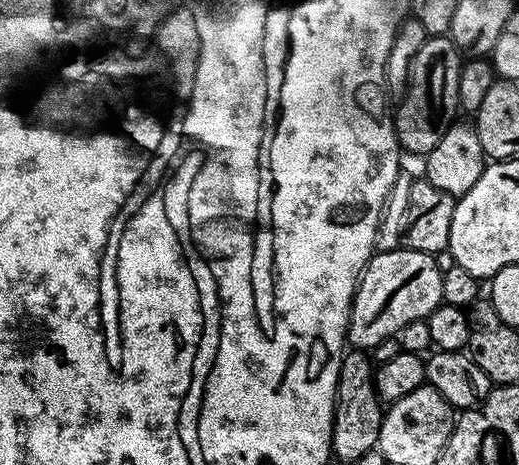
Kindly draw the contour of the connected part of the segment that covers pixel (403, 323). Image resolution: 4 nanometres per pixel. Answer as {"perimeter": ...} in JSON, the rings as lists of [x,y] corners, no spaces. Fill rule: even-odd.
{"perimeter":[[[398,248],[395,250],[381,250],[374,253],[373,257],[361,273],[361,280],[357,283],[357,291],[353,297],[353,306],[349,309],[349,328],[347,331],[347,342],[350,347],[372,351],[379,340],[387,340],[400,335],[413,321],[426,321],[435,308],[442,305],[443,280],[439,264],[435,264],[433,255]]]}

